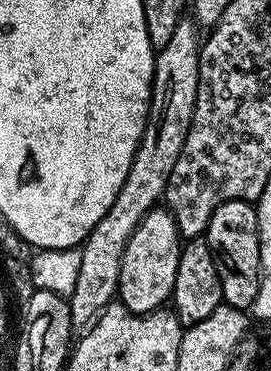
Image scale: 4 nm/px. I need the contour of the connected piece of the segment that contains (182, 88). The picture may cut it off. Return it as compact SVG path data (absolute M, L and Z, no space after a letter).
M186 16L175 28L170 42L162 50L156 51L153 59L153 87L149 101L149 115L145 121L141 143L131 160L127 180L123 180L123 188L119 188L115 204L111 204L103 220L95 224L93 231L79 247L81 251L79 277L75 279L75 292L67 299L74 327L92 326L94 318L117 298L119 268L123 264L123 252L127 248L127 240L131 240L143 216L155 209L165 197L167 180L171 180L175 160L179 160L179 152L183 152L183 144L187 140L187 132L191 128L195 112L195 100L199 88L199 56L203 41L202 35L199 36L197 33L199 33L197 23L192 17Z

